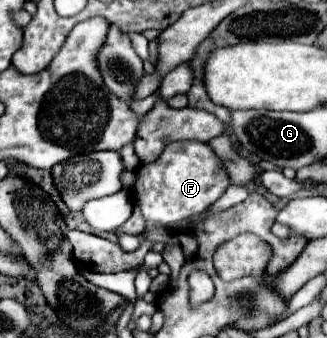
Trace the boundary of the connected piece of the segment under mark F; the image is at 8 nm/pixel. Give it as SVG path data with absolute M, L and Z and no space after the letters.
M174 141L164 147L152 163L140 165L136 181L130 189L130 199L140 207L148 233L152 227L174 227L176 223L204 213L218 201L230 185L230 177L222 159L202 141Z

